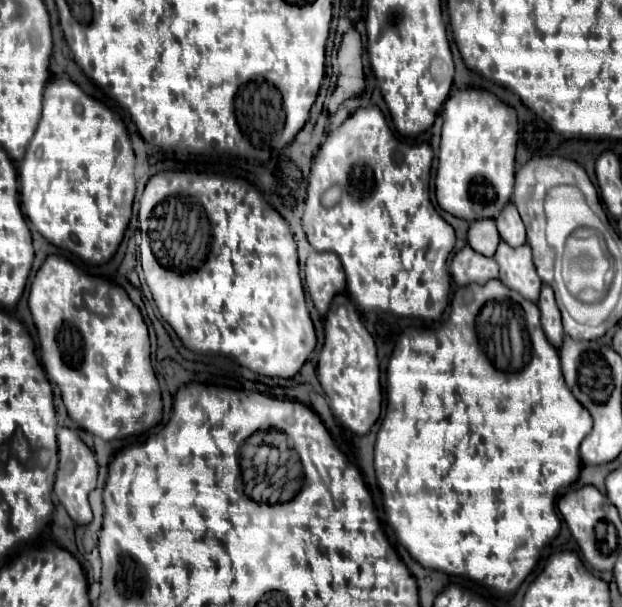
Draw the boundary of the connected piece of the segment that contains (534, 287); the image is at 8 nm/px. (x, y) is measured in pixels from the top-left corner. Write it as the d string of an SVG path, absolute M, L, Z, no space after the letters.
M499 243L495 261L501 267L501 283L505 283L509 289L517 291L525 299L537 303L539 291L541 291L541 279L535 271L533 259L531 259L531 247L509 247L507 243Z

